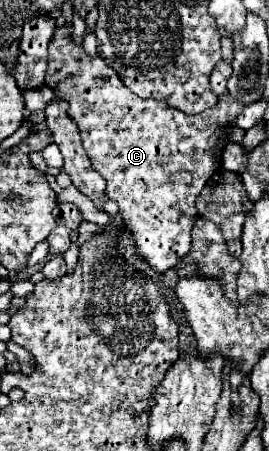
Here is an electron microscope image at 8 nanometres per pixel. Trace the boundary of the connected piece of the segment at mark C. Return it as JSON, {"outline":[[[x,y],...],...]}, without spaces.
{"outline":[[[67,24],[55,30],[45,84],[69,102],[69,116],[81,130],[91,166],[107,180],[107,196],[117,202],[139,254],[151,268],[165,272],[191,250],[195,198],[221,166],[223,148],[243,140],[245,130],[235,124],[243,104],[225,94],[211,110],[187,116],[167,102],[143,100],[123,86],[103,58],[89,56],[71,36],[73,28]]]}

